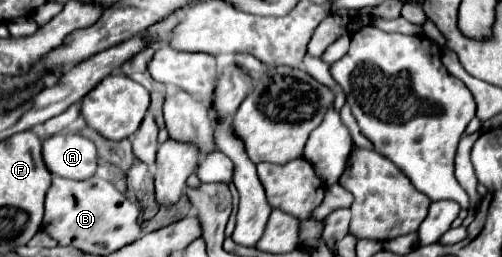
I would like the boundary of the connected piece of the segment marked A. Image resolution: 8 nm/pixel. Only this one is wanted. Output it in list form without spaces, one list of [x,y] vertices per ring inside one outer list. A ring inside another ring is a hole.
[[[53,134],[41,142],[41,154],[53,176],[87,180],[97,170],[95,144],[81,134]]]

